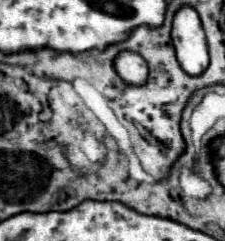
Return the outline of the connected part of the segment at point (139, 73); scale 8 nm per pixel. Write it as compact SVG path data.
M120 51L114 59L114 69L130 85L142 85L148 77L146 61L134 51Z

